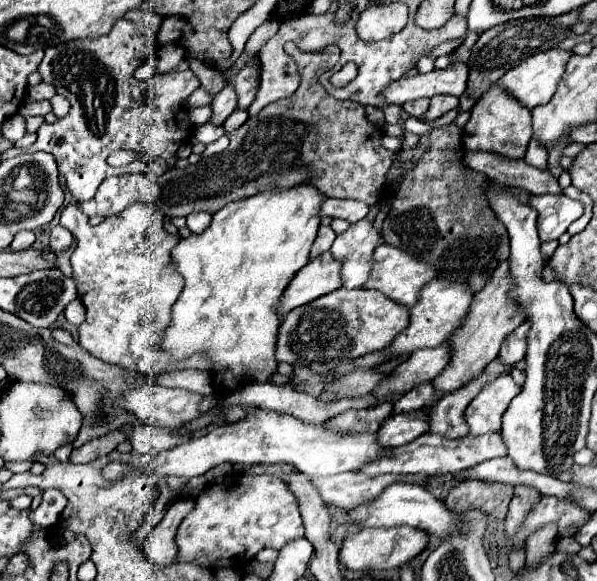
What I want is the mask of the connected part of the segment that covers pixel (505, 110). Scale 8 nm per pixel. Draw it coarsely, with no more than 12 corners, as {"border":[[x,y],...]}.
{"border":[[498,82],[474,104],[466,150],[522,158],[530,108]]}

